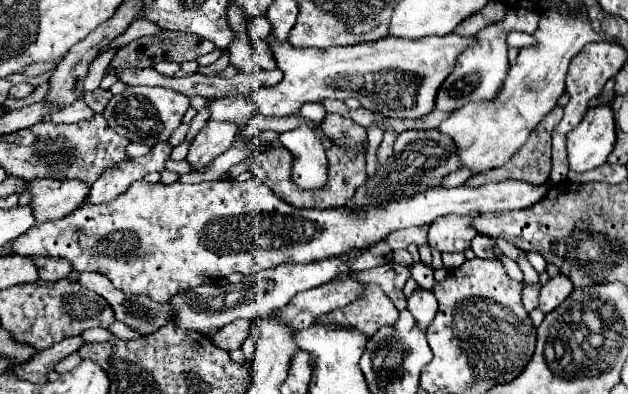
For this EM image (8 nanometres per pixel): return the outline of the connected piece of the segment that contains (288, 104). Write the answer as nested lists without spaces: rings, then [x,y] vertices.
[[[458,33],[416,41],[382,37],[380,41],[328,49],[296,49],[284,41],[284,45],[272,49],[278,69],[284,71],[284,79],[274,87],[258,87],[250,97],[264,117],[292,117],[310,101],[356,97],[362,107],[384,117],[416,119],[434,109],[434,97],[442,81],[452,73],[458,55],[474,43],[476,37],[460,37]]]

